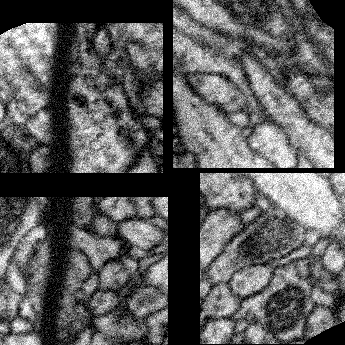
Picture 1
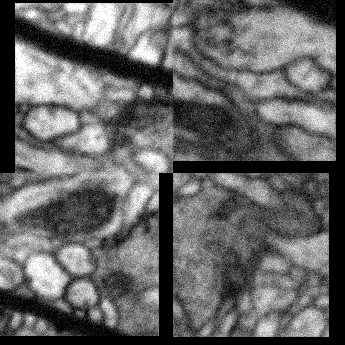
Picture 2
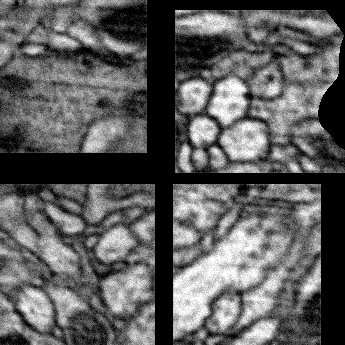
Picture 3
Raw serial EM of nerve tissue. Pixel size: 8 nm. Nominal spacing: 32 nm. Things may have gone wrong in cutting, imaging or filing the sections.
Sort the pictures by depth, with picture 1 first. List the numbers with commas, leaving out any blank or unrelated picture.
1, 3, 2

